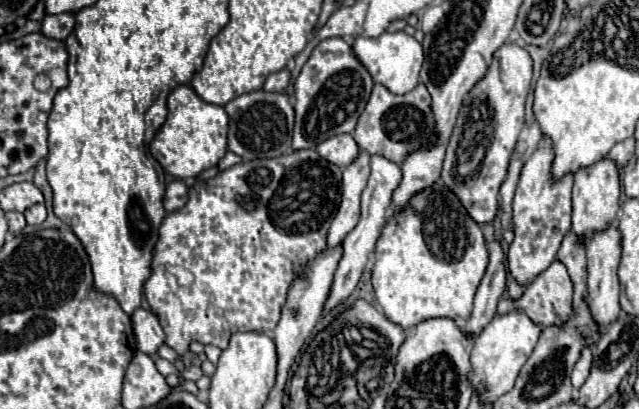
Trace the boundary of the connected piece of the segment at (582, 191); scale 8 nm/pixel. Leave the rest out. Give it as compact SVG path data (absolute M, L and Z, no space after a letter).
M602 158L592 166L584 166L574 174L572 188L572 230L578 236L590 238L594 230L604 230L610 222L616 220L620 208L620 178L618 164L610 158Z

